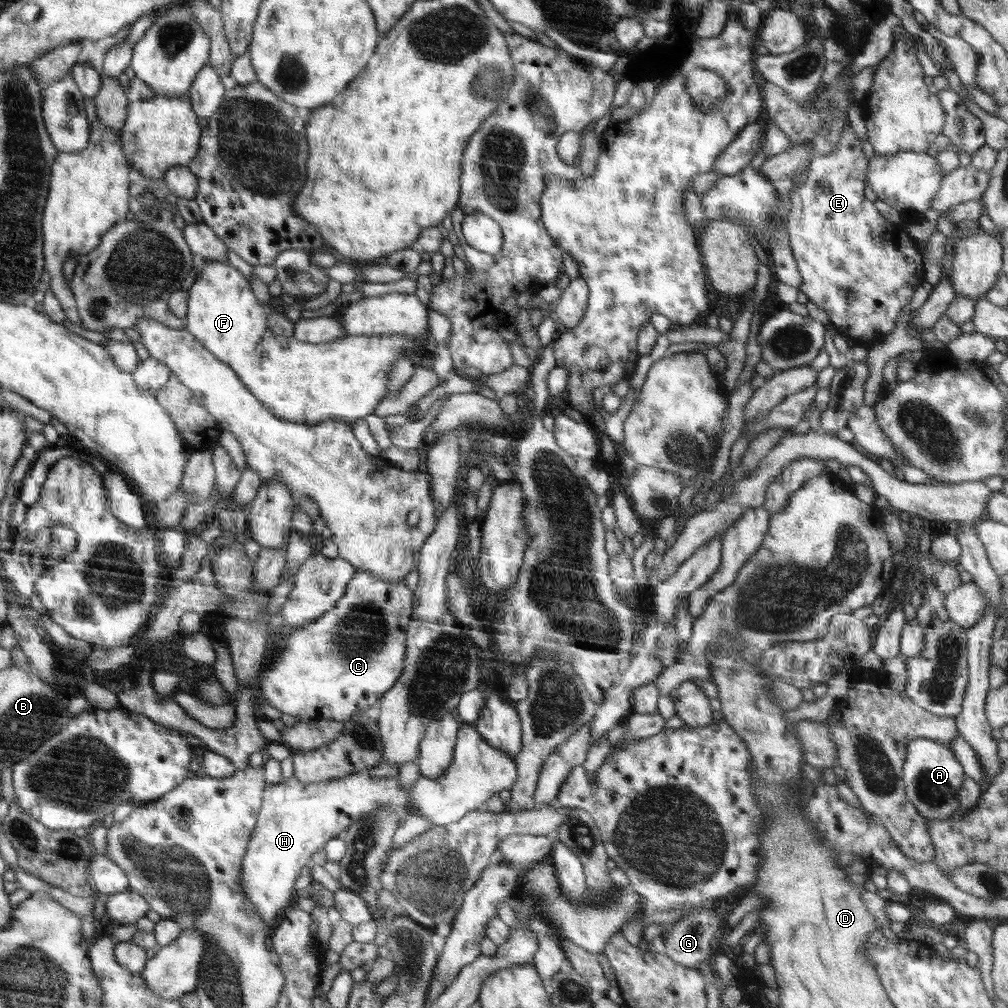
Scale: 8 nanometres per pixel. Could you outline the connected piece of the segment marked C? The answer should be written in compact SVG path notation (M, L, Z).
M357 570L354 578L347 584L346 594L343 595L343 598L336 603L336 606L331 611L326 612L321 618L317 618L312 624L299 626L292 632L285 634L283 638L281 638L281 644L273 650L273 654L271 654L271 656L264 656L262 665L260 665L258 673L256 673L257 685L255 686L257 688L257 696L262 697L268 705L280 711L282 714L296 716L300 721L324 719L344 722L356 715L358 711L367 711L395 687L396 682L399 681L400 674L403 674L406 669L408 647L407 631L414 615L416 600L415 592L410 592L410 590L406 588L404 579L396 582L384 581L368 571Z

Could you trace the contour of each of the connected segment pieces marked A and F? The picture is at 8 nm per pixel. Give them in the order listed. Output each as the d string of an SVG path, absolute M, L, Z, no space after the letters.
M916 738L907 745L902 780L908 801L918 813L929 820L948 820L959 810L960 789L965 777L964 769L952 749L928 738Z
M206 261L206 264L204 264L204 268L202 268L202 272L197 274L197 277L192 284L191 288L187 291L188 293L188 300L187 300L187 316L185 317L186 321L186 327L185 329L194 336L195 340L198 341L199 343L202 343L202 346L204 348L207 348L212 354L215 354L222 362L225 362L230 368L233 368L236 371L236 374L240 377L240 380L244 383L244 386L250 390L250 392L254 393L254 396L263 404L264 407L267 409L270 409L270 412L274 414L275 417L281 418L282 420L288 421L288 422L293 422L293 423L300 423L300 424L309 424L309 425L315 425L320 422L324 422L330 419L338 419L340 421L345 421L348 422L349 424L355 422L355 420L358 420L358 418L365 418L365 416L368 416L369 414L374 413L374 410L382 400L384 400L384 397L386 397L387 391L388 391L388 386L389 386L389 378L391 376L389 375L389 372L391 372L391 368L395 366L395 362L401 358L401 356L406 356L406 354L414 354L416 350L419 350L420 344L418 344L418 341L421 341L423 344L425 344L424 341L422 340L417 340L414 338L414 336L398 336L398 334L388 334L388 335L362 335L362 336L348 336L348 338L342 338L342 339L336 339L335 341L330 341L330 342L325 342L325 343L309 343L309 342L302 342L300 340L296 340L293 337L292 338L276 338L274 334L272 334L272 330L268 328L268 322L266 322L266 312L264 312L264 308L262 308L262 304L260 304L260 300L256 300L256 295L252 294L253 290L250 290L250 286L248 286L248 280L240 274L240 272L234 268L230 264L224 264L224 262L210 262Z

